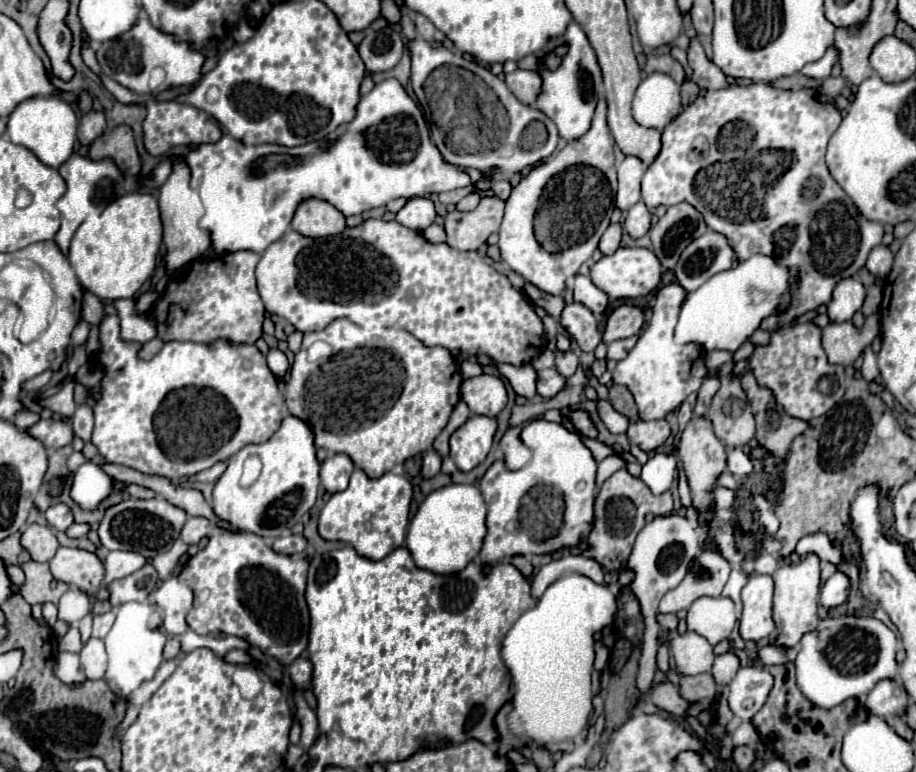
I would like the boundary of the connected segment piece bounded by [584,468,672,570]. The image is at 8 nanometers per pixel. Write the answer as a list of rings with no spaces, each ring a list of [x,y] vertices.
[[[626,468],[614,472],[600,488],[594,506],[594,530],[588,536],[590,548],[584,552],[588,558],[596,560],[604,570],[622,570],[626,568],[628,556],[632,552],[636,534],[646,522],[646,514],[670,514],[672,512],[672,492],[666,490],[664,494],[656,496],[652,490],[640,480],[628,474]]]

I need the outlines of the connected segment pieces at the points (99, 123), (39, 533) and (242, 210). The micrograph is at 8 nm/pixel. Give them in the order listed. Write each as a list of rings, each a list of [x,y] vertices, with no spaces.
[[[90,110],[88,114],[84,114],[80,118],[80,126],[78,126],[78,140],[82,146],[90,146],[106,128],[106,120],[102,112]]]
[[[30,524],[22,534],[22,546],[36,562],[50,562],[58,550],[58,538],[48,526]]]
[[[396,78],[376,84],[372,92],[360,98],[356,118],[338,126],[322,140],[294,148],[278,144],[246,146],[242,140],[234,140],[226,134],[214,144],[202,144],[194,148],[188,154],[188,164],[192,170],[192,186],[200,188],[200,198],[206,210],[200,226],[210,230],[212,248],[218,254],[236,250],[252,250],[262,254],[290,228],[296,208],[308,198],[326,200],[344,216],[352,216],[370,208],[386,206],[386,202],[394,198],[410,200],[414,196],[440,194],[470,184],[470,176],[464,170],[458,170],[442,160],[438,148],[430,140],[430,132],[420,108]]]

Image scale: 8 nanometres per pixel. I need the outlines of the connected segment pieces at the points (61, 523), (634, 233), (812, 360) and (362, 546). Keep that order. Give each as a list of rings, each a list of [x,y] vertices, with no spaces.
[[[66,504],[50,506],[44,516],[46,516],[46,520],[50,522],[50,526],[56,528],[56,530],[68,530],[68,528],[74,524],[72,510],[70,510]]]
[[[638,202],[628,210],[624,226],[626,226],[626,232],[632,236],[632,240],[642,238],[650,230],[650,218],[652,216],[650,216],[650,212],[648,212],[644,202]]]
[[[812,322],[796,324],[792,328],[782,326],[772,332],[770,344],[756,348],[748,360],[756,382],[772,390],[776,404],[780,404],[790,416],[806,422],[824,416],[824,412],[834,408],[846,392],[844,366],[828,364],[820,336],[820,328]]]
[[[360,468],[352,472],[346,490],[330,496],[318,518],[318,532],[324,540],[346,542],[360,556],[370,560],[382,560],[392,550],[404,546],[412,502],[412,482],[394,472],[386,472],[382,478],[370,480]]]

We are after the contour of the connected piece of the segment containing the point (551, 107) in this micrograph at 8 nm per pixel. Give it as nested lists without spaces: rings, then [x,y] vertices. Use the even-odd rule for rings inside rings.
[[[570,22],[564,36],[550,40],[546,50],[552,50],[554,46],[558,46],[562,42],[566,42],[570,46],[570,50],[564,56],[558,70],[554,70],[554,72],[540,70],[544,86],[542,86],[542,94],[538,96],[538,108],[556,124],[556,128],[564,140],[576,140],[584,132],[588,132],[596,102],[604,96],[604,84],[602,84],[602,74],[600,74],[598,62],[596,62],[594,48],[590,46],[584,30],[576,22]]]

